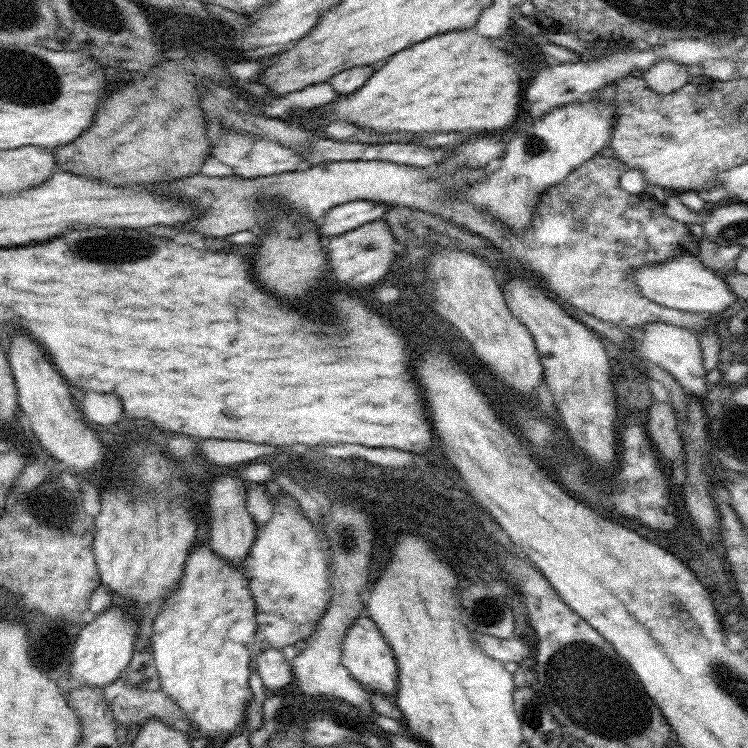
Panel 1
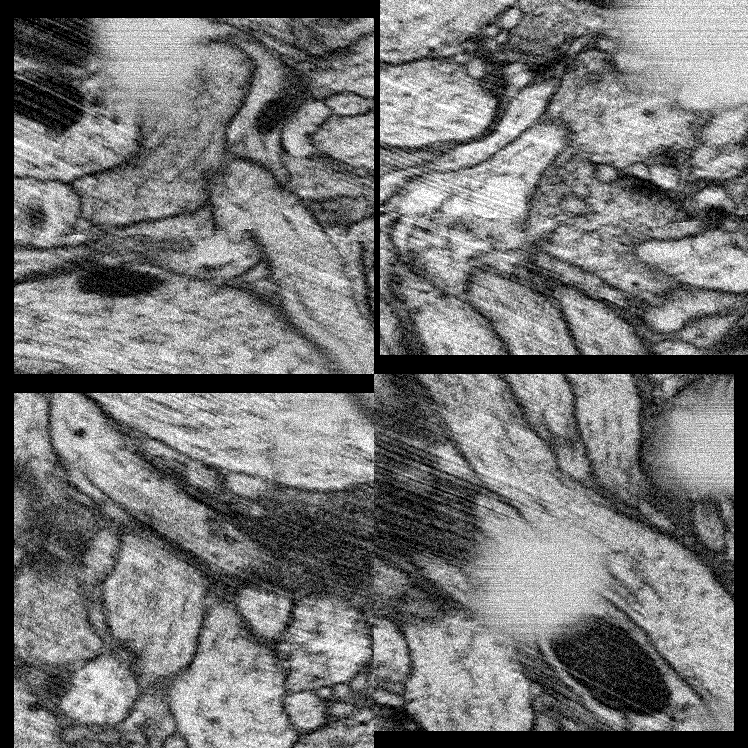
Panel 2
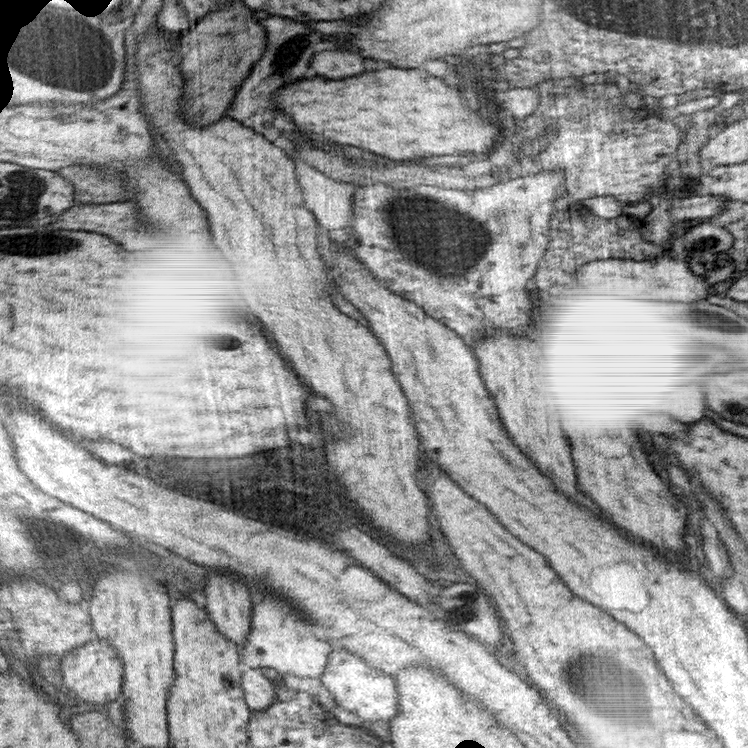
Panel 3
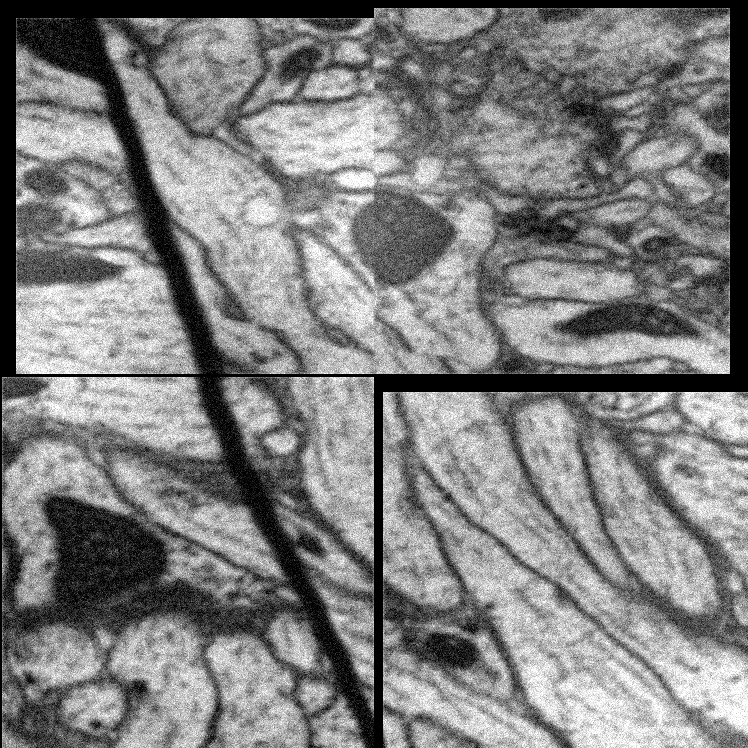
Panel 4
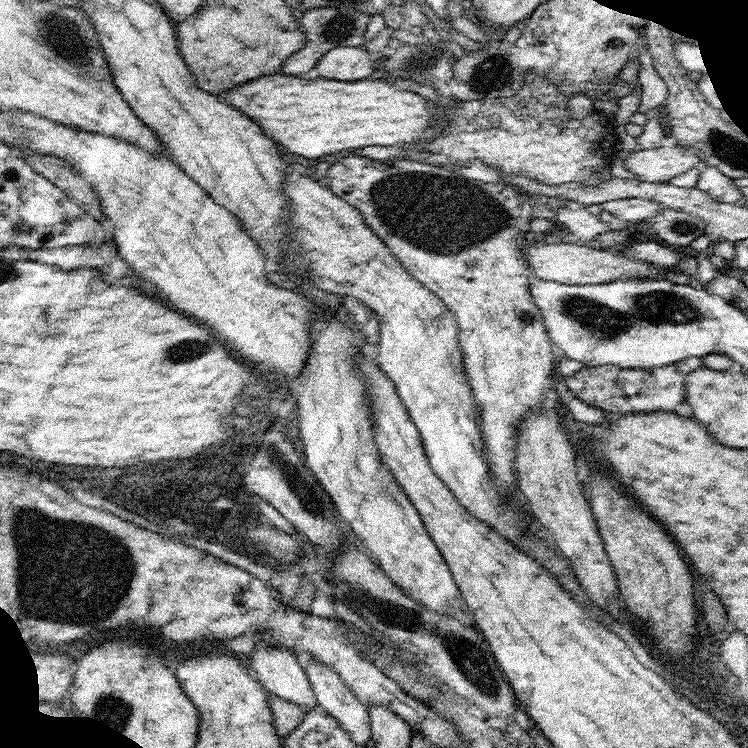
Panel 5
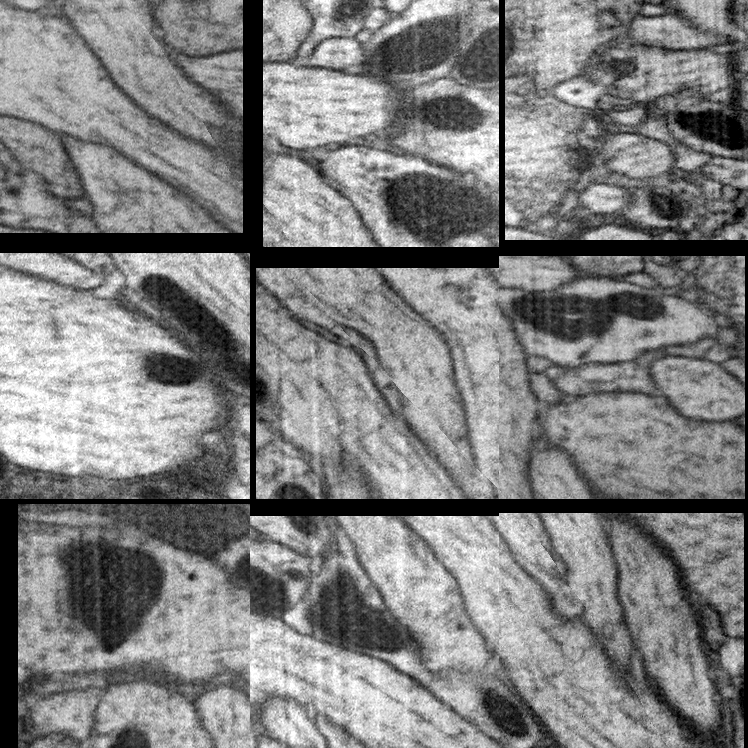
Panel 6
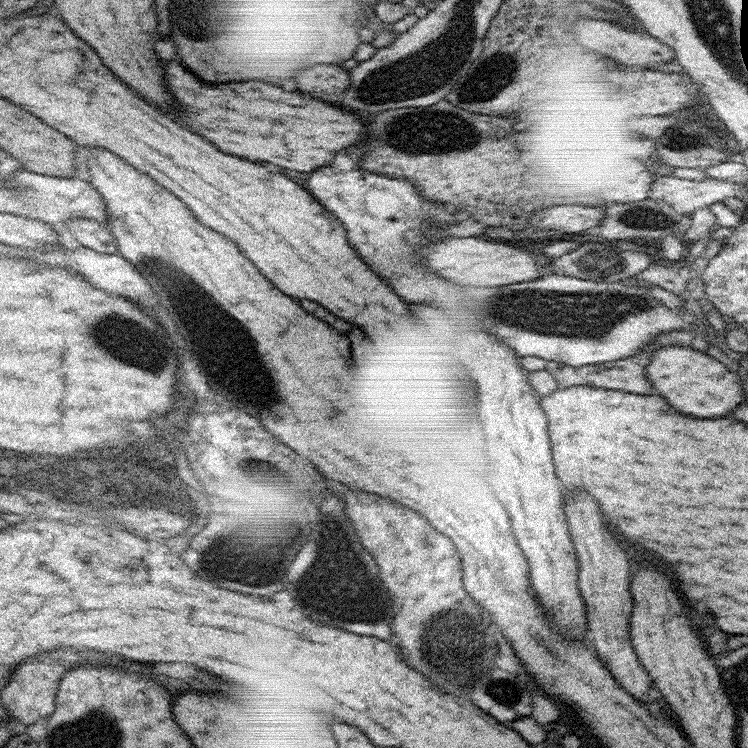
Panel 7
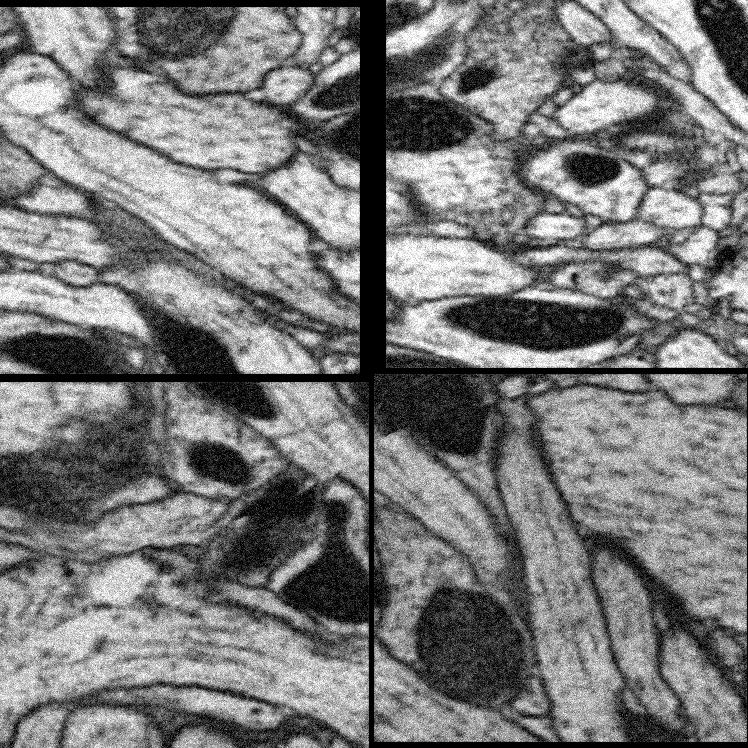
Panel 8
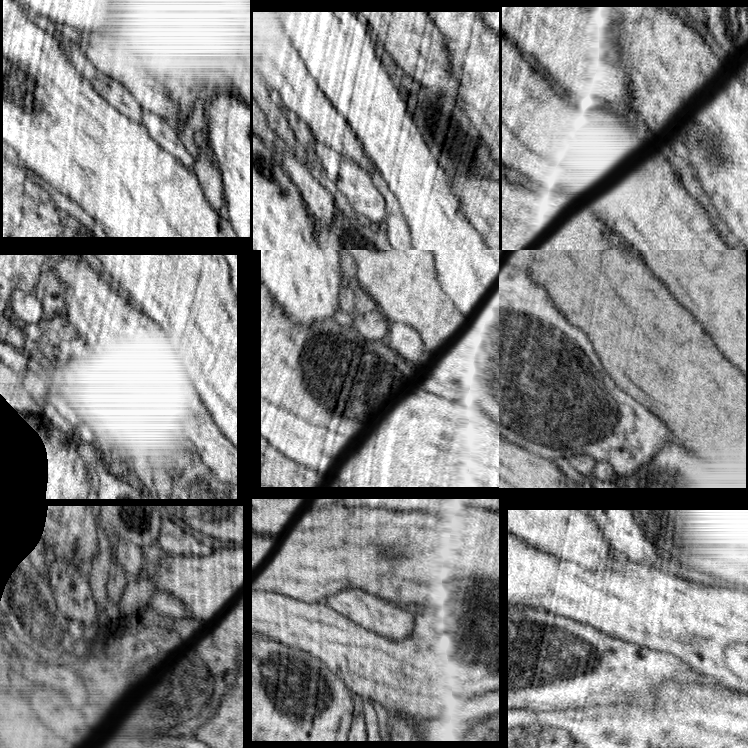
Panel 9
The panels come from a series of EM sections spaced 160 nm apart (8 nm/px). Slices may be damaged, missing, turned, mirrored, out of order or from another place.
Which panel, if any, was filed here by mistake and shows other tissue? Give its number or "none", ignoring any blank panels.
9

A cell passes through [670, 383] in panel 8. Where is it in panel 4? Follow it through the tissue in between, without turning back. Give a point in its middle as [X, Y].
[728, 416]

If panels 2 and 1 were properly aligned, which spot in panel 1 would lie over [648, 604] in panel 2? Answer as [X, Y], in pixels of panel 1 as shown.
[637, 632]

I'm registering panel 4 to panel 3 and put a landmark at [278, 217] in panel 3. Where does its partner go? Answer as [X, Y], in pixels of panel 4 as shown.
[270, 238]

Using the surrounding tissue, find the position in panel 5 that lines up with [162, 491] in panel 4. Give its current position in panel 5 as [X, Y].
[113, 494]

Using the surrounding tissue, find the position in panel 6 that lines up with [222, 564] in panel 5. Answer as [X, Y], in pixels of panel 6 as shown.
[245, 583]

